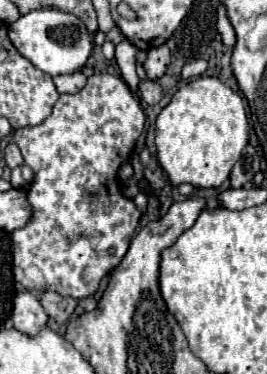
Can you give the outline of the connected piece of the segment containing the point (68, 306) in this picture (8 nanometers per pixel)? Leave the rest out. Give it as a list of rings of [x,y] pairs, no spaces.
[[[42,293],[40,303],[48,317],[52,317],[56,323],[66,323],[66,319],[72,319],[76,315],[78,301],[72,297],[62,297],[58,293]]]

